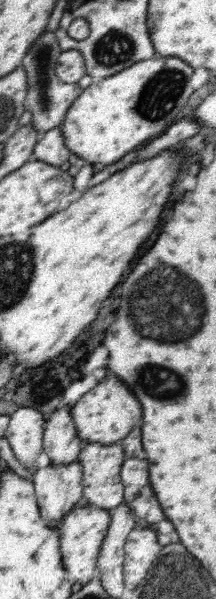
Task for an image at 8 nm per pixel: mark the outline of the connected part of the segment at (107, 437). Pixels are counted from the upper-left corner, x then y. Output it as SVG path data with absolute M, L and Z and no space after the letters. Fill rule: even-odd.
M110 376L104 382L100 382L96 388L86 392L76 402L73 409L73 420L77 434L82 442L98 442L102 445L111 445L121 442L130 434L130 428L134 426L134 418L142 416L142 404L132 394L130 386L120 382L120 378Z

